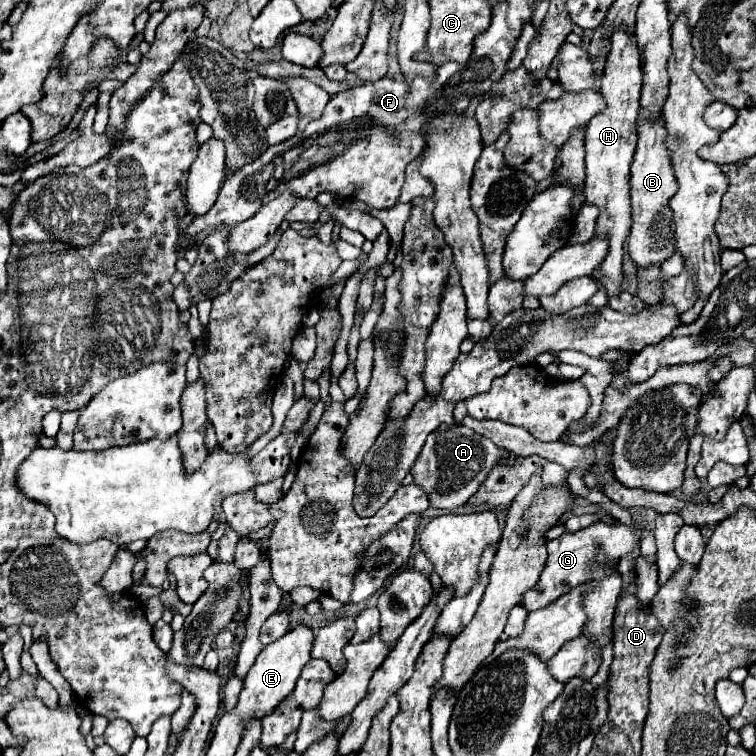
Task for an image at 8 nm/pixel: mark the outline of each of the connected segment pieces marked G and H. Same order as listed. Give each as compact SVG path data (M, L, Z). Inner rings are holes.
M595 522L595 524L591 524L591 526L583 528L583 530L565 532L565 534L561 534L561 536L555 538L555 540L547 540L547 542L545 542L545 548L547 548L547 562L545 562L545 568L543 568L543 572L541 572L541 576L539 576L535 588L529 588L529 590L521 596L521 606L527 608L529 612L531 612L531 610L545 608L545 606L551 604L553 600L557 600L561 594L567 594L571 588L579 586L581 582L587 582L589 576L591 576L591 562L593 562L599 554L605 554L605 564L601 564L601 566L607 566L607 562L619 560L621 556L633 552L639 544L641 544L641 532L635 530L635 528L629 528L629 526L621 524L621 522L615 522L615 524Z
M621 24L611 36L611 50L601 76L601 94L607 102L607 110L587 124L585 134L585 198L589 204L599 206L599 218L595 234L609 234L609 254L603 264L593 272L607 290L607 296L615 296L621 286L621 256L623 240L631 228L631 206L629 206L629 164L637 146L637 116L639 116L639 96L641 96L641 54L635 36L627 32Z

